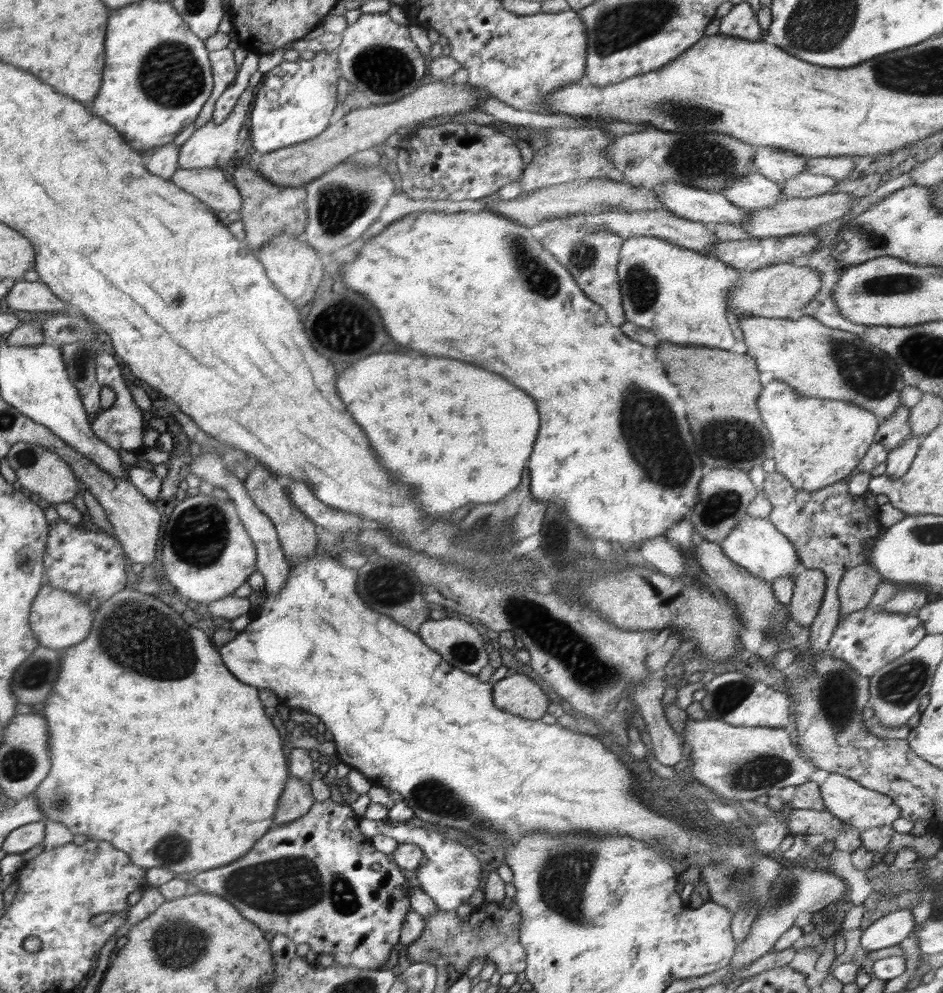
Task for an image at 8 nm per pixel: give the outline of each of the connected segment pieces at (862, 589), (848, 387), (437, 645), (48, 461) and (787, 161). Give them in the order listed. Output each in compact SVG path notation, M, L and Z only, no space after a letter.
M868 561L848 569L838 587L840 600L840 616L848 616L856 610L867 608L868 602L872 600L875 586L880 584L882 576L874 570Z
M744 316L738 318L741 333L738 337L744 340L748 354L756 359L756 367L760 372L772 372L776 380L786 382L796 392L806 397L820 397L823 399L846 401L857 407L872 412L882 420L890 419L901 407L900 392L907 385L903 380L898 364L892 362L892 358L877 349L876 346L868 346L858 336L848 334L844 330L834 330L820 324L816 318L800 316L797 319L777 319L756 316Z
M429 619L420 625L417 633L444 661L466 674L477 676L490 662L480 633L464 619Z
M18 442L11 447L6 462L16 472L18 484L21 484L26 492L39 494L40 498L51 504L57 505L73 500L78 492L78 484L74 480L74 471L71 466L66 464L66 460L60 458L55 452L48 451L45 447L28 442Z
M757 147L752 164L758 174L774 182L786 181L805 170L806 157L775 147Z

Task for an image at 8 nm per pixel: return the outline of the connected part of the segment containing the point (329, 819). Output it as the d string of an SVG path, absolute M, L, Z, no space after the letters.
M326 799L324 802L314 802L312 808L304 816L300 816L300 818L288 822L288 824L274 825L264 836L260 837L260 840L256 840L252 850L248 850L243 857L235 860L232 864L200 871L199 873L195 872L192 879L188 881L188 891L212 894L227 900L245 920L254 924L259 930L272 932L274 935L285 935L296 945L308 944L310 950L316 952L318 956L329 955L332 957L332 964L334 965L339 965L343 968L353 967L359 970L381 970L386 966L390 952L399 943L402 926L405 924L409 909L411 909L409 892L404 889L409 882L404 877L402 868L395 862L390 862L388 855L376 850L370 844L370 839L366 839L364 834L360 832L359 818L349 805Z

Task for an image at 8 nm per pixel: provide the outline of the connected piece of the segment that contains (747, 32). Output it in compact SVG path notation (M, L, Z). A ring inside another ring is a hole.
M743 1L734 5L726 16L720 18L718 33L758 41L762 38L764 30L760 27L751 5L747 1Z

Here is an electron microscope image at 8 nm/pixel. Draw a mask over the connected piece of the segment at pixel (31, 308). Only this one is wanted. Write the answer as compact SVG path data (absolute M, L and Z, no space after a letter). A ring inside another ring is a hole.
M18 280L5 296L8 306L13 310L28 312L66 313L63 299L40 280L28 282Z

